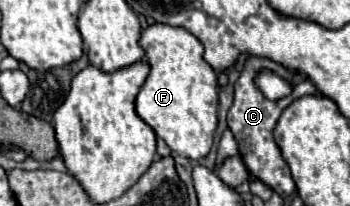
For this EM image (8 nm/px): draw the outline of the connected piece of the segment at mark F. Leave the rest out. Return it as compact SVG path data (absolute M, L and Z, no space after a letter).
M154 23L142 31L140 47L146 51L150 73L136 97L136 113L170 149L188 159L202 159L212 147L218 125L216 73L202 57L202 43L182 27Z

